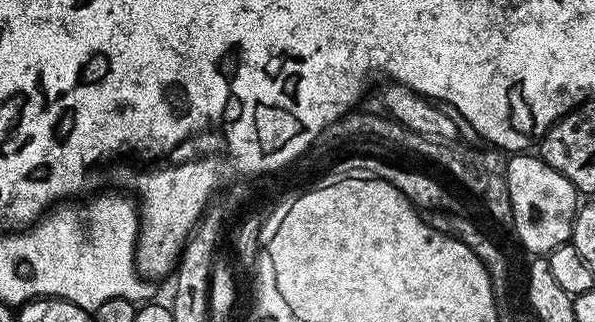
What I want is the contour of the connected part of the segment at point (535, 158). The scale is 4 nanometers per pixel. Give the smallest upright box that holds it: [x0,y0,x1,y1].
[508,153,578,257]

